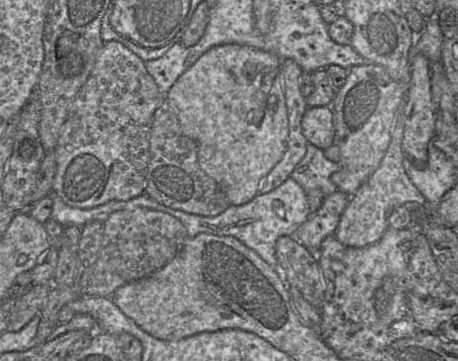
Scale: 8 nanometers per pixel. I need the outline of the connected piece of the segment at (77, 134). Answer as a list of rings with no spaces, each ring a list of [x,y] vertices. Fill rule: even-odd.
[[[113,40],[105,42],[87,81],[81,87],[72,102],[67,119],[60,130],[60,135],[54,150],[56,172],[51,193],[57,194],[66,204],[80,209],[95,208],[109,201],[127,201],[145,193],[146,176],[150,158],[151,124],[154,112],[162,104],[164,98],[165,96],[159,92],[154,79],[147,72],[144,62],[136,54],[119,41]]]

